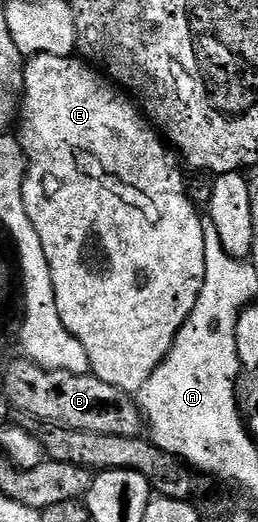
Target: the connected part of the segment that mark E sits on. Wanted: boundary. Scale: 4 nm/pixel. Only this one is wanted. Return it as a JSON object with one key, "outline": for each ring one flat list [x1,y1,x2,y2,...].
{"outline":[[54,54,31,57,24,66,24,95,18,120,21,123,18,139,26,161,24,205,34,230,38,230,38,238,42,238,46,262,50,262,50,278,54,282,54,298,58,302,58,314,62,314,62,326,66,326,66,330,70,330,70,334,82,342,91,375,97,376,102,382,110,382,110,386,118,386,118,390,136,394,172,349,178,330,182,330,198,302,206,278,206,242,202,216,188,197,185,169,176,165,177,157,158,135,157,129,145,119,139,107,93,65,80,58]]}

